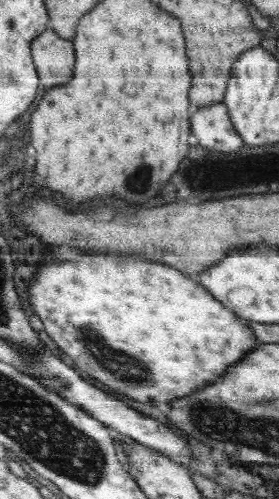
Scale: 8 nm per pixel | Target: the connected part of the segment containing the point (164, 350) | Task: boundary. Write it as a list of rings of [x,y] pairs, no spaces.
[[[102,254],[84,256],[80,262],[62,260],[46,264],[30,286],[30,302],[38,318],[44,322],[46,334],[62,351],[79,363],[76,358],[84,354],[84,364],[80,364],[82,372],[141,403],[158,405],[158,402],[170,402],[194,394],[224,376],[234,360],[242,360],[256,348],[252,329],[242,322],[242,318],[224,308],[200,284],[164,264],[142,264],[140,260]]]

